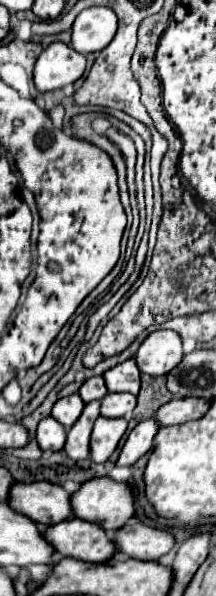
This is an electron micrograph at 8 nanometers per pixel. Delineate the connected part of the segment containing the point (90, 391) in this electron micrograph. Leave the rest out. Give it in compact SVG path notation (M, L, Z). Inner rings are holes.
M95 376L95 378L89 378L85 380L85 384L79 388L79 396L83 398L83 402L91 402L91 400L101 400L105 394L107 394L107 386L105 386L105 380L103 376Z

